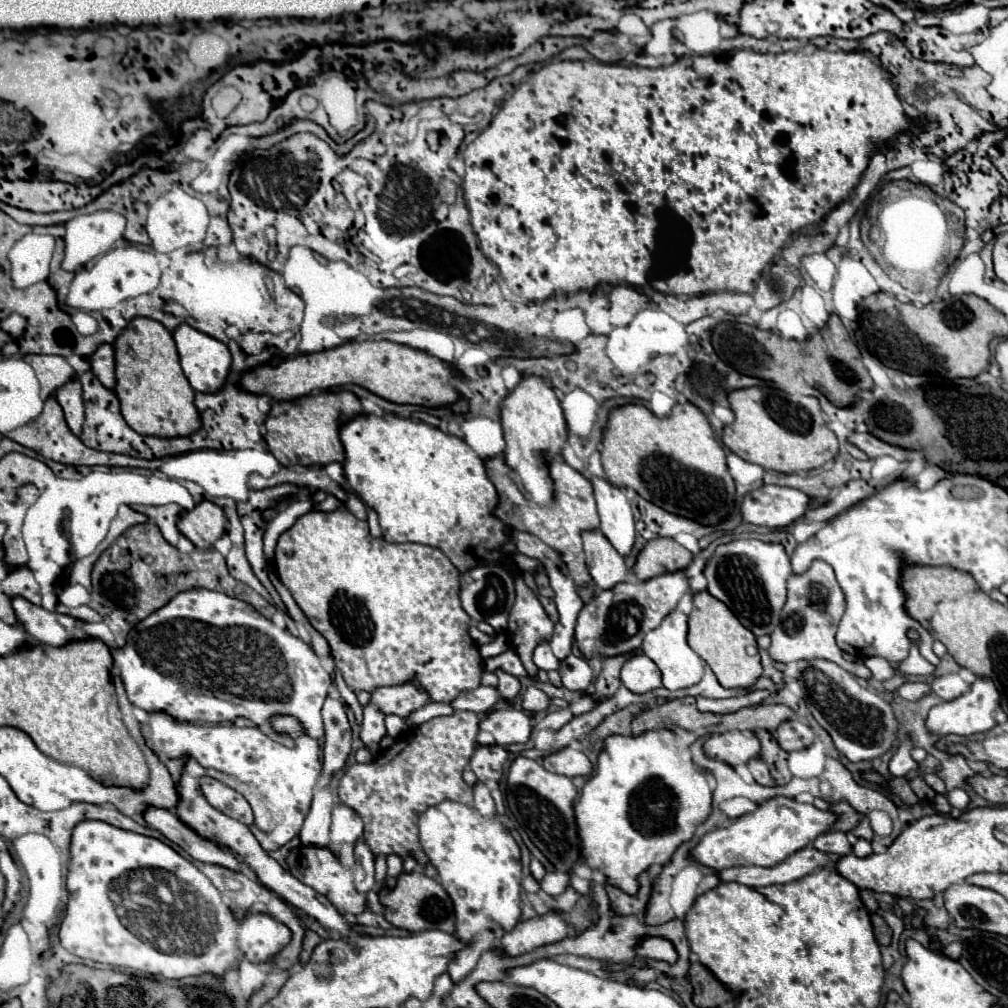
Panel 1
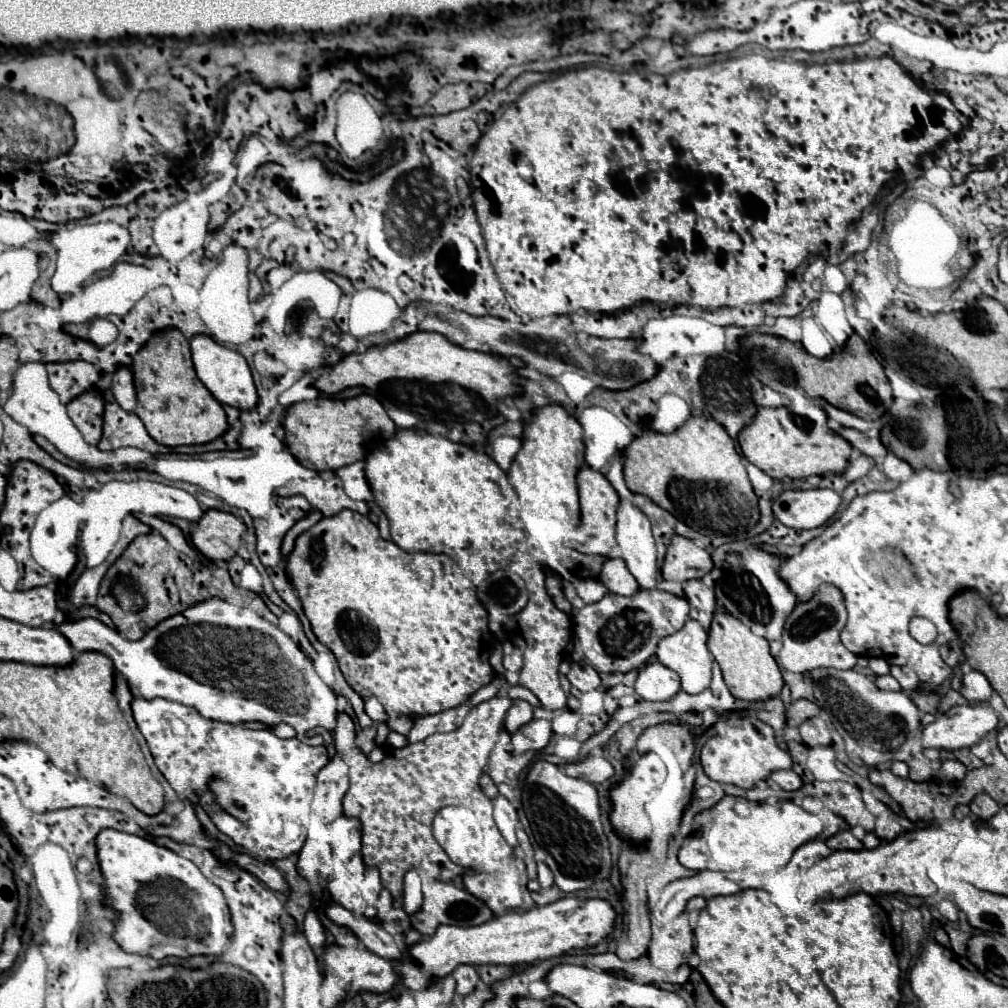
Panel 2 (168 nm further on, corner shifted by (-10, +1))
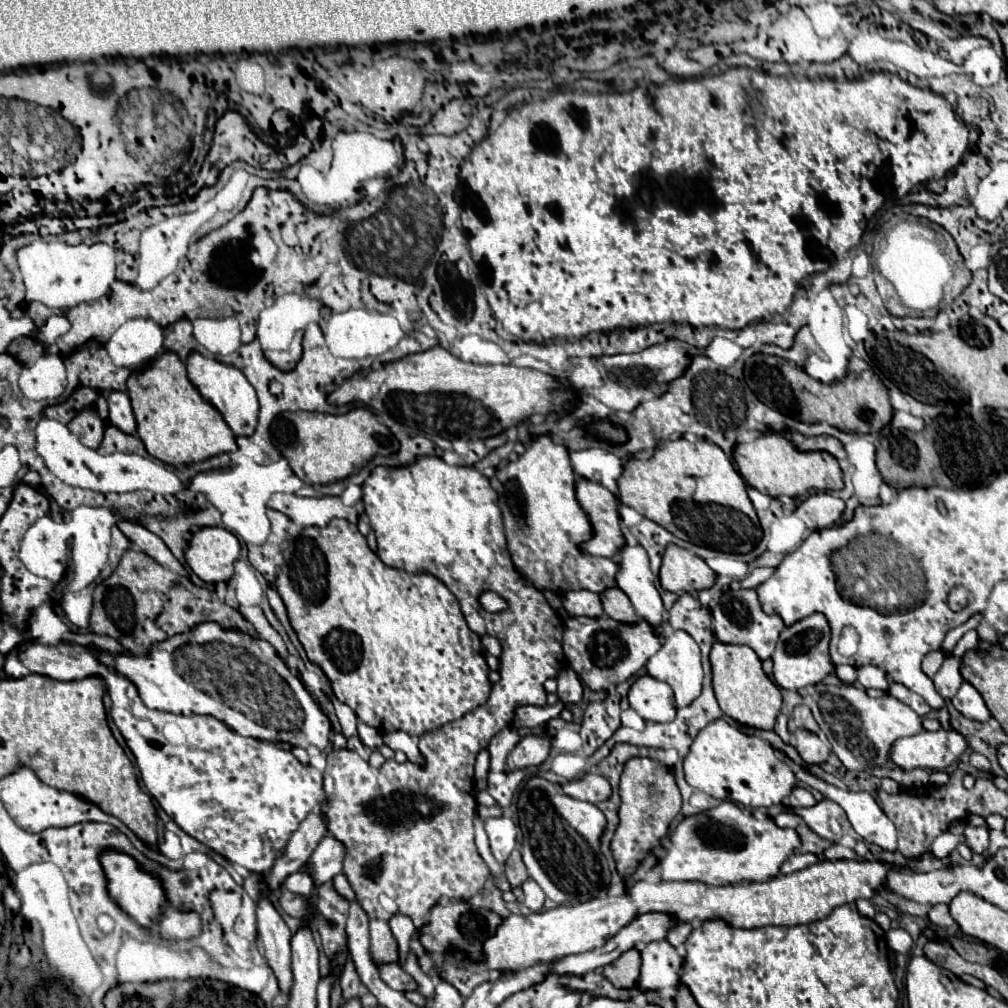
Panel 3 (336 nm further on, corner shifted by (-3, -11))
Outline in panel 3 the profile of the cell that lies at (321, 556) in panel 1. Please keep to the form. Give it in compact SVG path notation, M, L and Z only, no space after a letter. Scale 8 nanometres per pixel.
M337 518L337 526L329 524L325 530L319 532L317 538L313 534L293 538L291 546L287 548L283 558L285 558L285 570L277 578L279 584L275 584L275 588L277 588L281 600L283 600L285 608L287 608L291 626L295 628L295 632L299 636L299 642L305 648L305 654L307 654L309 662L317 664L325 672L325 676L329 678L335 698L341 704L347 704L361 722L365 722L367 726L371 726L371 728L375 728L379 732L403 730L409 736L419 738L425 732L431 732L431 730L435 730L435 728L439 728L443 724L459 720L461 716L465 716L467 712L475 710L479 704L483 704L487 700L487 696L491 692L491 684L489 684L489 668L487 668L487 662L485 662L483 650L481 650L481 638L475 636L467 628L467 624L463 620L463 614L459 610L457 598L435 576L431 576L431 574L407 574L403 570L387 568L369 550L367 542L365 542L363 534L357 530L357 526L351 524L349 520L339 520L339 518Z

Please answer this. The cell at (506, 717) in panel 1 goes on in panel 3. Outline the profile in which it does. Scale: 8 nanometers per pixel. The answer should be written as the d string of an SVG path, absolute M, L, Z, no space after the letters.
M527 734L511 752L511 760L515 768L527 768L527 766L539 766L549 754L549 738Z

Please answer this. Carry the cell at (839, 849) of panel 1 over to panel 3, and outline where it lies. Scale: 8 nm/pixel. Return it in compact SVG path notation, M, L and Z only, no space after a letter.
M831 844L825 852L825 858L827 860L853 860L855 858L855 852L853 850L847 850L847 848L843 848L843 846L839 846L839 844Z

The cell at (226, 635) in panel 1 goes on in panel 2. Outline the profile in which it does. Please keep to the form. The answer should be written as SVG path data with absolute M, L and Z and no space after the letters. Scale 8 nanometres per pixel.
M208 598L186 608L182 614L162 620L140 640L126 640L116 630L94 618L62 622L58 624L58 630L66 636L74 652L80 654L92 650L106 654L114 662L116 670L124 674L130 688L146 700L174 700L196 708L204 718L228 724L258 720L266 726L274 726L286 722L296 730L296 738L310 746L324 744L322 732L332 732L336 728L336 692L322 682L304 650L300 650L300 646L288 634L258 616L254 610L228 604L222 598Z

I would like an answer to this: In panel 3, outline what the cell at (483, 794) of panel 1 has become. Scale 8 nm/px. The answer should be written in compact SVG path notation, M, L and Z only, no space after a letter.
M499 816L485 820L485 830L491 840L491 850L495 860L503 864L511 854L511 850L517 846L517 826L513 824L513 820Z

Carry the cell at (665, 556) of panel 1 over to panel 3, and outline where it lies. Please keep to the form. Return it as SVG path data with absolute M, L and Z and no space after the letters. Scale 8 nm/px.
M671 544L663 554L663 564L659 568L661 588L681 594L693 594L707 590L715 582L715 572L695 554Z

